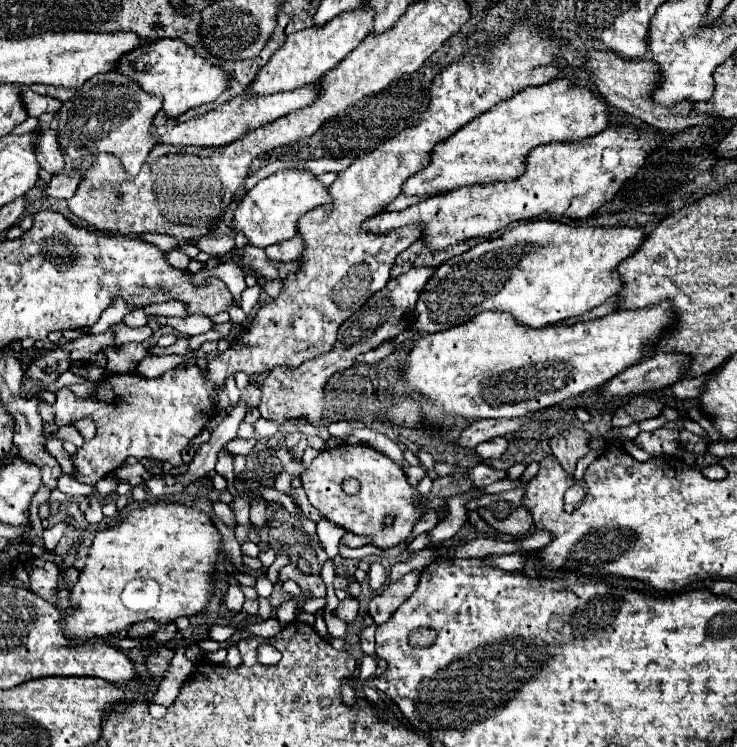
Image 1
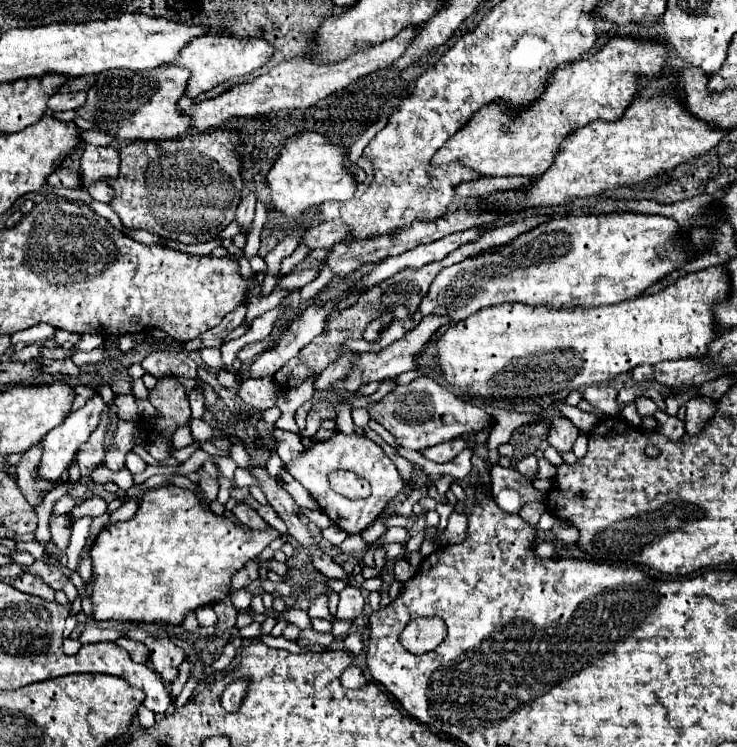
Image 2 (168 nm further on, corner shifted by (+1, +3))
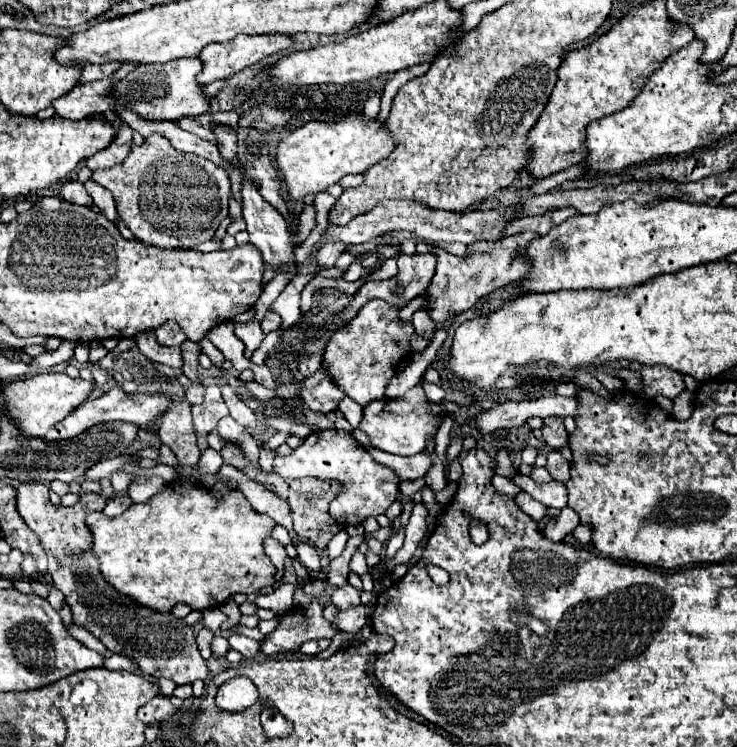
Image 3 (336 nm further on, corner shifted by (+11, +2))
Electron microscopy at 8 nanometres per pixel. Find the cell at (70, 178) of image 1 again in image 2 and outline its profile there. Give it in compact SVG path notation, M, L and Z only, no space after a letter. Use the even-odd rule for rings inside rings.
M86 145L80 167L80 189L86 191L90 185L100 181L118 179L118 149L116 147L94 147Z

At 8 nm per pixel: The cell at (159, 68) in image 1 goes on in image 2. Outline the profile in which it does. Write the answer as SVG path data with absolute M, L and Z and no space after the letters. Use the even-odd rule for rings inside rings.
M202 35L192 39L178 55L178 61L174 59L176 67L184 67L190 71L190 79L186 85L184 95L194 99L200 93L206 93L226 81L234 81L240 77L246 77L248 73L260 69L274 53L274 47L268 41L254 39L254 41L240 41L234 37L224 37L224 35Z

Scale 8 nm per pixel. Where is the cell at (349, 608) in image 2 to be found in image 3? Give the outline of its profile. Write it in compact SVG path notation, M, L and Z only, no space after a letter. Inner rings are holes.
M346 584L342 588L336 588L332 592L332 600L334 606L338 606L340 610L348 610L350 606L358 606L360 604L360 590L356 590L354 586Z

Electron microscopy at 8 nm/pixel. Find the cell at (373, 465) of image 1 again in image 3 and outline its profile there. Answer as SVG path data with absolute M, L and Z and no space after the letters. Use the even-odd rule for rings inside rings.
M314 430L296 450L288 456L276 456L274 472L284 478L310 476L318 480L334 480L340 486L340 494L330 504L330 516L340 524L360 524L368 516L380 516L398 498L398 482L392 470L376 466L372 456L344 430Z

